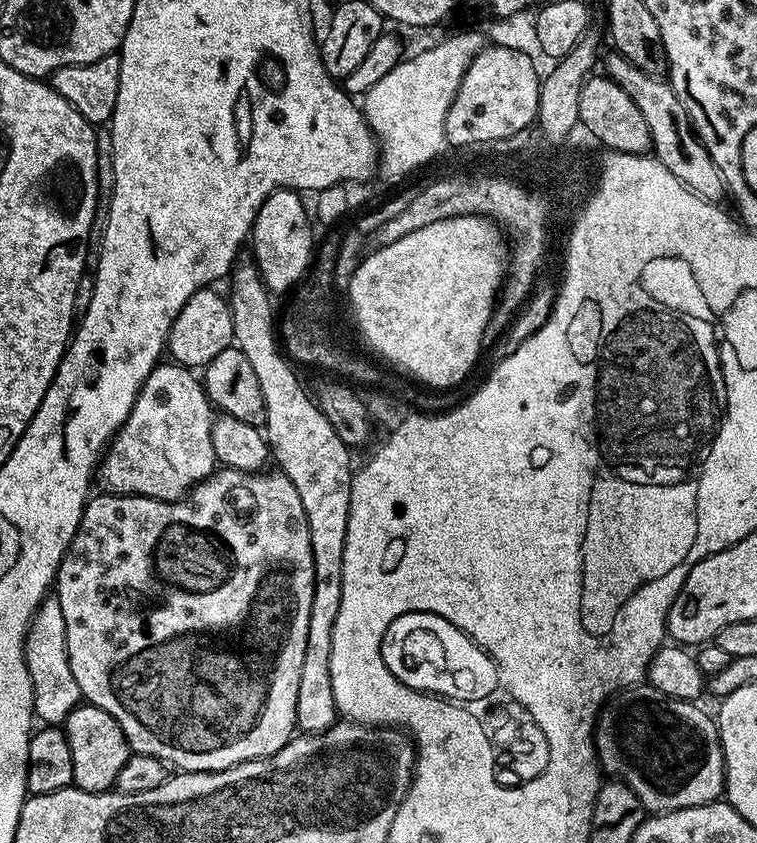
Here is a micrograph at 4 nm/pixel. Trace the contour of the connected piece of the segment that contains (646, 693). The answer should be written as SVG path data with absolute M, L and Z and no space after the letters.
M633 686L615 693L600 709L594 733L599 767L609 777L628 784L630 790L638 794L638 802L642 802L649 813L673 812L711 804L719 801L725 791L720 732L716 729L715 719L707 716L699 706L699 703L690 700L675 700L651 686Z

